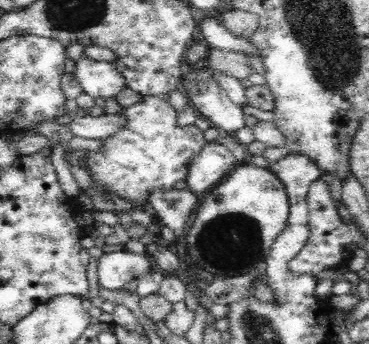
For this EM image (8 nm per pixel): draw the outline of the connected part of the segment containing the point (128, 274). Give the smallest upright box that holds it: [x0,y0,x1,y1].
[95,250,154,290]

